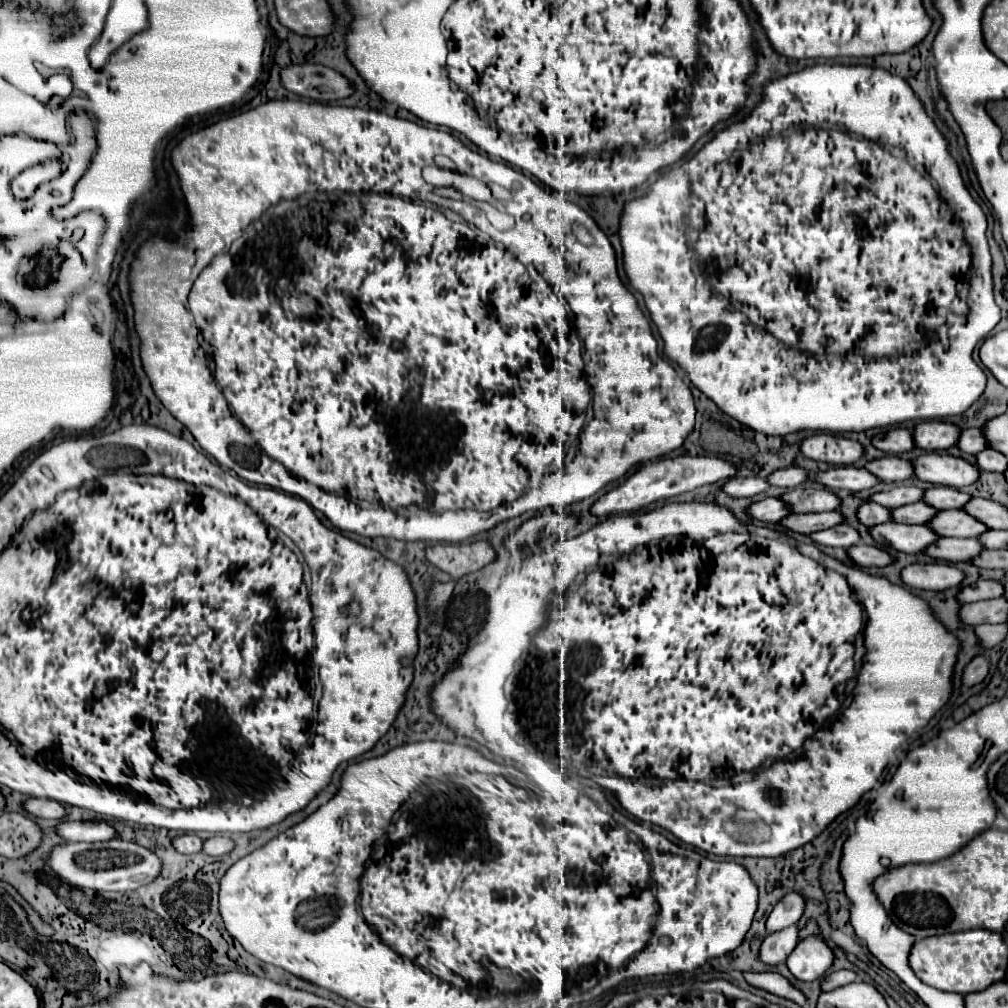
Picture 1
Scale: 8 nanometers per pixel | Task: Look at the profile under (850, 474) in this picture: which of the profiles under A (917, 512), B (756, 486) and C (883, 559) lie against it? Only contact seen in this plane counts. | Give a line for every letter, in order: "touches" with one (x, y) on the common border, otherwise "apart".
A: apart
B: apart
C: apart

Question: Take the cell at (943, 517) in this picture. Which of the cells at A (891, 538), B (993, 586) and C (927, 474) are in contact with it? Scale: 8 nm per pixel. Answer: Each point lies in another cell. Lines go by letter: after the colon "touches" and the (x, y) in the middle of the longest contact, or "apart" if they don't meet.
A: touches (934, 530)
B: apart
C: apart

